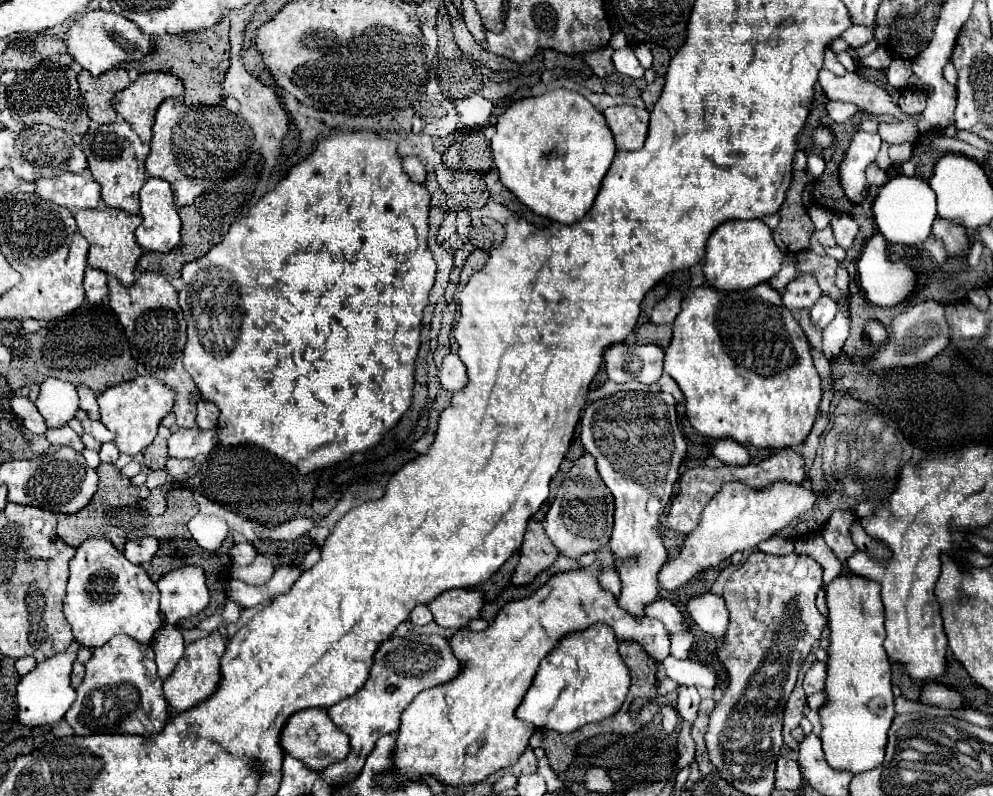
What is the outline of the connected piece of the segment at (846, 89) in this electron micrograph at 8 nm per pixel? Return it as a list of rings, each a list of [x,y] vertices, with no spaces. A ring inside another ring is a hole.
[[[820,70],[820,86],[828,100],[852,102],[868,116],[888,116],[888,118],[906,118],[906,114],[896,106],[890,94],[876,86],[874,82],[864,80],[856,72],[848,72],[846,76],[836,76],[830,70]]]

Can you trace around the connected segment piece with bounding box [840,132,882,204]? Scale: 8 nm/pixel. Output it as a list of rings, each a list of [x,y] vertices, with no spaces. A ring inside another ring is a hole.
[[[858,132],[852,138],[852,144],[840,164],[840,182],[846,192],[846,196],[860,204],[866,198],[866,178],[864,170],[868,164],[872,164],[880,150],[880,136],[870,132]]]

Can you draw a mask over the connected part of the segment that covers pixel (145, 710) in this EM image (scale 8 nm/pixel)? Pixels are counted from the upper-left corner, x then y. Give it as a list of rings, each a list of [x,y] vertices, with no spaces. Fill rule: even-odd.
[[[114,636],[104,646],[92,648],[92,658],[84,666],[86,666],[86,676],[82,684],[76,688],[78,698],[64,716],[64,720],[72,726],[72,730],[78,736],[90,736],[90,734],[152,736],[152,734],[162,732],[168,720],[168,704],[162,692],[162,680],[156,674],[154,652],[148,644],[140,644],[130,636]]]

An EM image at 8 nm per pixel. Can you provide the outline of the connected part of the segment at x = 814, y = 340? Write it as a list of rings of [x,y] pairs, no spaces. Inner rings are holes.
[[[799,310],[799,316],[799,324],[806,336],[808,336],[810,344],[812,344],[814,348],[818,348],[818,350],[820,350],[820,348],[822,348],[822,334],[820,334],[820,330],[817,330],[816,326],[810,320],[810,314],[808,314],[808,310]]]

